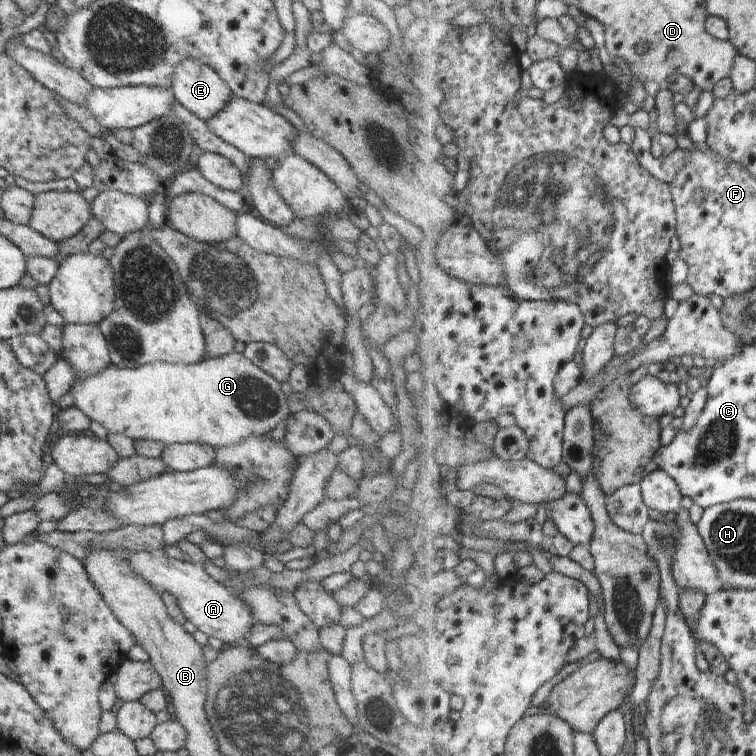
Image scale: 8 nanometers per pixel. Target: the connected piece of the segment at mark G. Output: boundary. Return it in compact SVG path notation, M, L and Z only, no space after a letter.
M236 351L219 357L208 357L199 363L191 365L175 365L172 363L148 363L138 368L118 368L116 365L110 365L100 374L90 375L87 377L76 376L71 390L74 397L74 406L78 407L91 421L100 422L108 431L116 431L129 436L132 440L144 439L151 441L160 441L165 445L172 443L198 443L213 446L216 449L220 447L229 447L230 445L240 444L243 440L249 439L251 436L264 436L270 430L274 430L282 420L292 415L289 404L286 402L286 396L282 392L281 384L269 374L266 374L261 368L258 368L251 360L248 360L243 353Z

